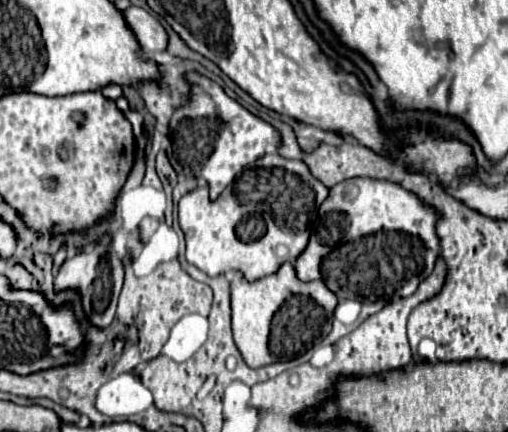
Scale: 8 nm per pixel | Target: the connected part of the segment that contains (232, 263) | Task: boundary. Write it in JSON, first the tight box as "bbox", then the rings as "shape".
{"bbox":[178,154,318,282],"shape":[[[266,154],[254,166],[246,168],[234,184],[224,188],[216,202],[210,202],[206,186],[182,196],[178,204],[178,222],[186,238],[186,260],[208,276],[220,276],[228,270],[240,270],[248,282],[276,274],[288,260],[296,260],[310,238],[308,210],[298,206],[318,206],[318,188],[308,166],[302,160],[286,160],[280,154]]]}

